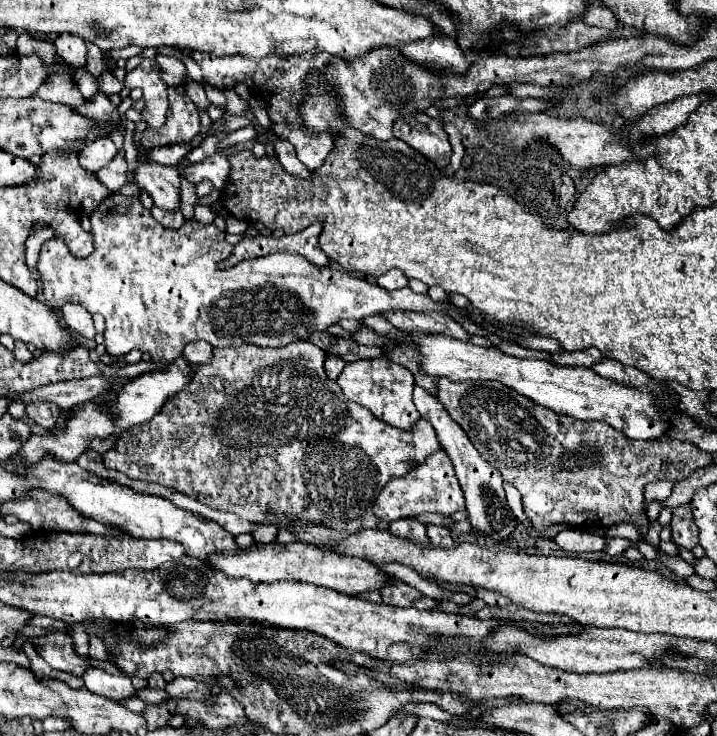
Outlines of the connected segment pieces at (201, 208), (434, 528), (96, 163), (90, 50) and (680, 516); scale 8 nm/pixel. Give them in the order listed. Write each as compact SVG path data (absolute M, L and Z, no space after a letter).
M197 205L197 209L195 209L195 219L201 221L201 223L213 223L215 213L213 213L213 209L211 209L209 205Z
M427 525L427 537L431 539L431 543L439 545L439 547L453 547L455 541L451 539L451 533L449 529L445 527L439 527L439 525Z
M95 139L79 153L79 163L87 171L97 173L105 165L109 165L115 155L117 155L117 145L111 139Z
M86 42L87 46L87 62L85 63L85 71L89 71L93 77L101 75L101 71L105 69L105 59L103 59L103 51L95 44Z
M689 503L673 509L671 529L673 529L673 543L677 543L685 549L693 549L699 543L699 529L695 527L695 521L691 519Z

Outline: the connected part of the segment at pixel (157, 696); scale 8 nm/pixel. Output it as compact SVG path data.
M151 687L137 689L137 691L135 691L135 695L137 695L141 701L145 701L147 705L159 705L159 703L163 703L163 701L171 699L163 689L151 689Z

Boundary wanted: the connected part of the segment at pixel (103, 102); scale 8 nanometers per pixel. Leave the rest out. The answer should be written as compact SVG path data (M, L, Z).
M101 91L93 97L91 103L83 105L83 107L75 107L77 113L81 113L87 119L95 119L95 121L107 121L109 125L113 125L115 121L119 121L119 115L115 111L115 105L109 101L107 95L103 95Z

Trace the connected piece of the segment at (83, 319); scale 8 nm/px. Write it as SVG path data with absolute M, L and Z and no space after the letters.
M67 303L61 307L63 313L63 321L67 323L67 327L73 333L79 333L85 339L93 339L95 337L95 327L93 327L93 319L91 313L85 307L79 307L75 303Z

